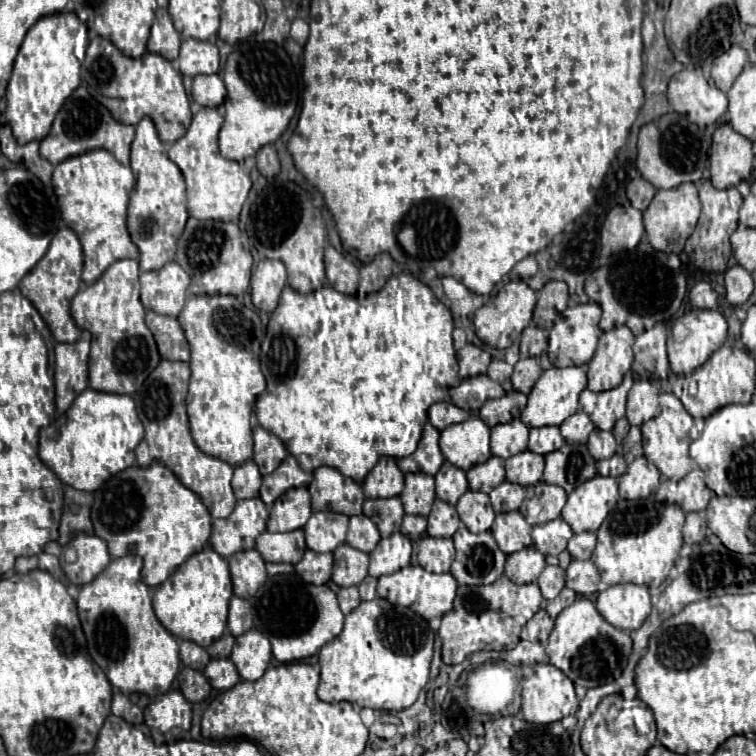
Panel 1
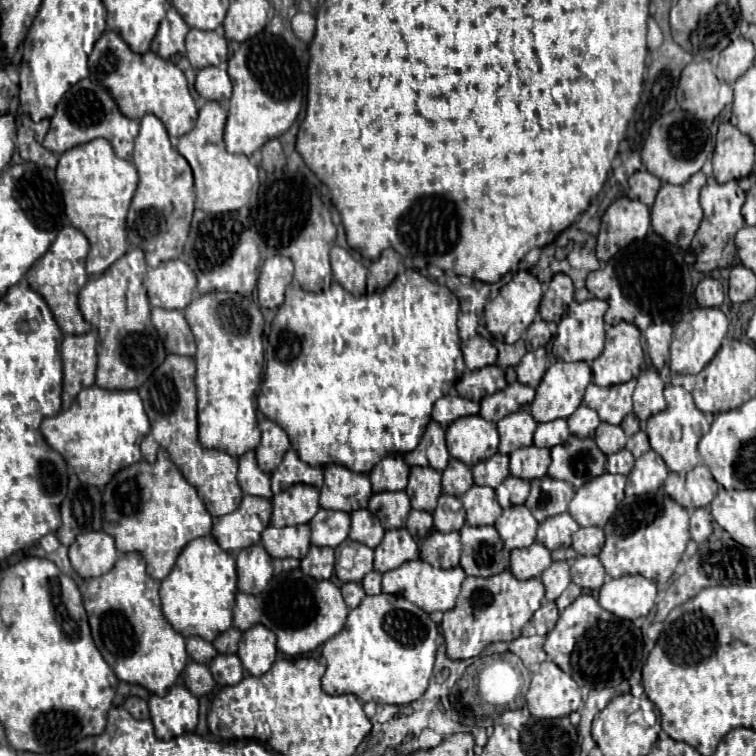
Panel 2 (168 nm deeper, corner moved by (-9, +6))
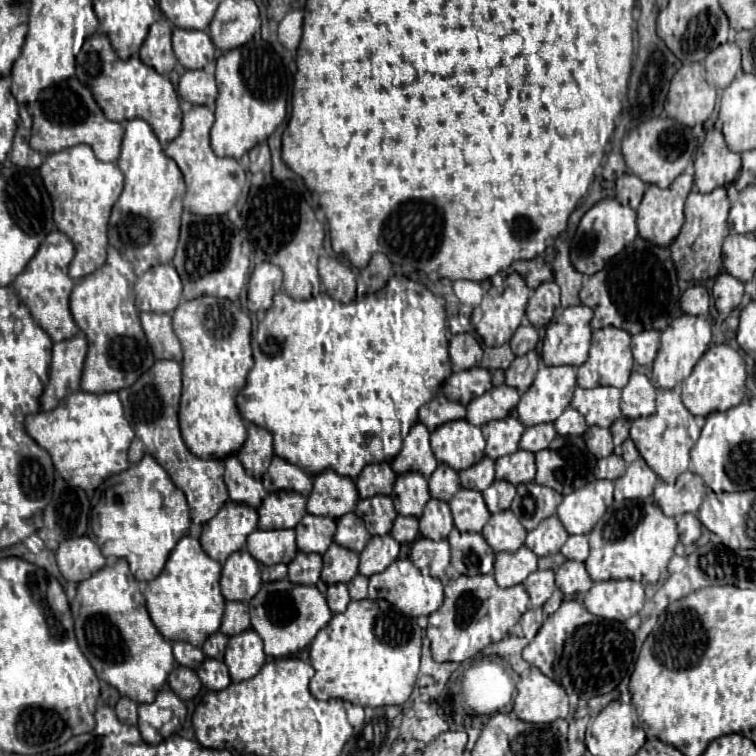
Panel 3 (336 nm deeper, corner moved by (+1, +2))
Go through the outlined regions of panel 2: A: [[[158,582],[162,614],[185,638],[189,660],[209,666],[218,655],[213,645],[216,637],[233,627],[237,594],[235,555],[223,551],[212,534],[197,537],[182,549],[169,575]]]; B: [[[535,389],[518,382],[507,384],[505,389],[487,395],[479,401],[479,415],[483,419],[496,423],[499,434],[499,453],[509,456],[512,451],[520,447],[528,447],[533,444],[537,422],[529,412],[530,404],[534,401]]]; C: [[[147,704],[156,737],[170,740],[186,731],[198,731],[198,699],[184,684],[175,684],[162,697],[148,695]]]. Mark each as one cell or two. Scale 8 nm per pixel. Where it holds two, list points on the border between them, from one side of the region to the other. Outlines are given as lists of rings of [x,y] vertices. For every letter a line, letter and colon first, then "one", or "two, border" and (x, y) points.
A: two, border (185, 638), (196, 635), (212, 642)
B: two, border (528, 410), (522, 409), (511, 412), (503, 416), (496, 423)
C: one

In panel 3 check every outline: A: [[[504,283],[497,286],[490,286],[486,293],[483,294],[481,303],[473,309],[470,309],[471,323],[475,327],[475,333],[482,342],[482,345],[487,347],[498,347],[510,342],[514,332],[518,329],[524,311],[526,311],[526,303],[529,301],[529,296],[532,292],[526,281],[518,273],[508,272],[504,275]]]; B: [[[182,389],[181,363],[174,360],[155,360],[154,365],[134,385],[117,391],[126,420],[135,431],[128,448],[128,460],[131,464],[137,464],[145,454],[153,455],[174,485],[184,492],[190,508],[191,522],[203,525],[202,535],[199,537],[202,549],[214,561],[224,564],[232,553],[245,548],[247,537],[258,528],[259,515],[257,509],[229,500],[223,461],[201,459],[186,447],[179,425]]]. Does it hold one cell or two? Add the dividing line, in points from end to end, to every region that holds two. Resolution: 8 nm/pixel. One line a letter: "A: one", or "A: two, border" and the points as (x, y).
A: one
B: two, border (228, 499), (214, 516), (202, 524)

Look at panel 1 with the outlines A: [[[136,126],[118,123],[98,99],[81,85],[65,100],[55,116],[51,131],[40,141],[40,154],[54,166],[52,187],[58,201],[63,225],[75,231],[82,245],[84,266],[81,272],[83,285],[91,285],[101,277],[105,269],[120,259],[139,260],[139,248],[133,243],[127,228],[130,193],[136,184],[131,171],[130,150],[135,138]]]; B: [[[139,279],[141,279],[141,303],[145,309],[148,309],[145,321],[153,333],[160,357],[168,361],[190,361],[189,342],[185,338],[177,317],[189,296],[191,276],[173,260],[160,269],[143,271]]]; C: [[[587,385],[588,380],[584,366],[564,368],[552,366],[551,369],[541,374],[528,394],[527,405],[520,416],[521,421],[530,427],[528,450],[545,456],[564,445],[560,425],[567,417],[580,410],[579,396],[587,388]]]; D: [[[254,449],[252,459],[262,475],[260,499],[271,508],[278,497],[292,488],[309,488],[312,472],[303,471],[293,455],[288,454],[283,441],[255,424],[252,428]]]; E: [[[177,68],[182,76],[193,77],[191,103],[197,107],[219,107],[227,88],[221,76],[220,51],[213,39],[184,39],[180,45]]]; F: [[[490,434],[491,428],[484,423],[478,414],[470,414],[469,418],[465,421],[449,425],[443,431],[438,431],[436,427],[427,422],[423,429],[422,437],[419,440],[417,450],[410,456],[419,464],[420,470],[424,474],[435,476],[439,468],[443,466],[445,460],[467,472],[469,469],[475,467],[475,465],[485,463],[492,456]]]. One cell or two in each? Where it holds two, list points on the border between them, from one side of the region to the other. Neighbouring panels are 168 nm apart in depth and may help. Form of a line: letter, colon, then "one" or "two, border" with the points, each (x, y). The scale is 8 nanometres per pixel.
A: two, border (54, 166), (64, 158), (80, 154), (92, 148), (104, 148), (122, 164), (129, 166)
B: two, border (148, 310), (162, 314), (176, 317)
C: two, border (559, 426), (546, 425), (530, 428)
D: two, border (288, 454), (271, 472), (262, 476)
E: two, border (220, 73), (201, 73), (193, 78)
F: two, border (440, 431), (438, 446), (446, 459)

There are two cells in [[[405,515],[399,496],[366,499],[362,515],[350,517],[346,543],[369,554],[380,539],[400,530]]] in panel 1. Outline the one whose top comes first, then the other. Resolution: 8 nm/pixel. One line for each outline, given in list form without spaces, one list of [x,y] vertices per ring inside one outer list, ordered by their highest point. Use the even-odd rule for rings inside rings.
[[[399,496],[366,499],[362,505],[362,514],[379,528],[381,538],[398,532],[406,515]]]
[[[362,514],[350,517],[346,538],[348,545],[369,554],[377,547],[380,539],[382,538],[379,528],[366,515]]]

